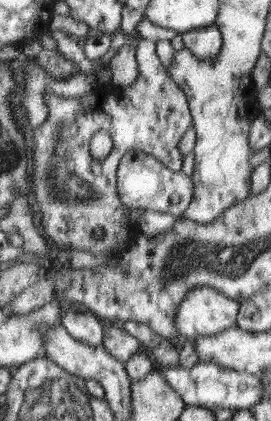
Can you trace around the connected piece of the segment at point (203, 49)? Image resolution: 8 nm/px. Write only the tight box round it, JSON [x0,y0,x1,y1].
[181,24,222,61]

